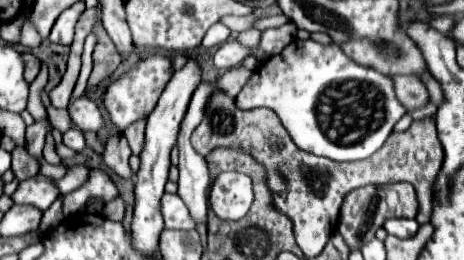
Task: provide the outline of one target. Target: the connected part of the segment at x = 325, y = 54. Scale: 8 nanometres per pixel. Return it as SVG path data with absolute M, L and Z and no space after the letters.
M294 39L280 55L268 57L268 61L256 69L246 83L246 87L236 97L236 105L240 109L256 109L256 107L268 107L276 111L282 125L288 129L292 141L298 145L298 149L328 157L334 161L362 161L368 159L372 153L376 153L388 135L392 133L392 127L396 121L404 115L404 107L398 103L394 91L392 91L392 79L382 75L380 71L372 67L364 67L356 63L352 57L348 57L338 43L316 43L312 39L300 41Z

